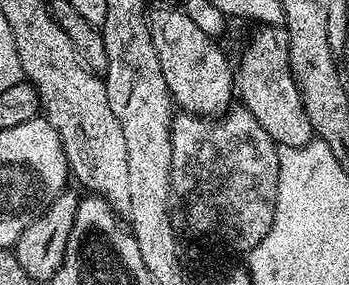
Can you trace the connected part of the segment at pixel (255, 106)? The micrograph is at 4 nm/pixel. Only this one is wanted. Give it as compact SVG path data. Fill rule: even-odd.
M262 25L250 39L246 56L240 67L241 102L264 125L279 147L302 147L315 138L314 126L308 113L294 74L290 68L290 32L282 25Z

